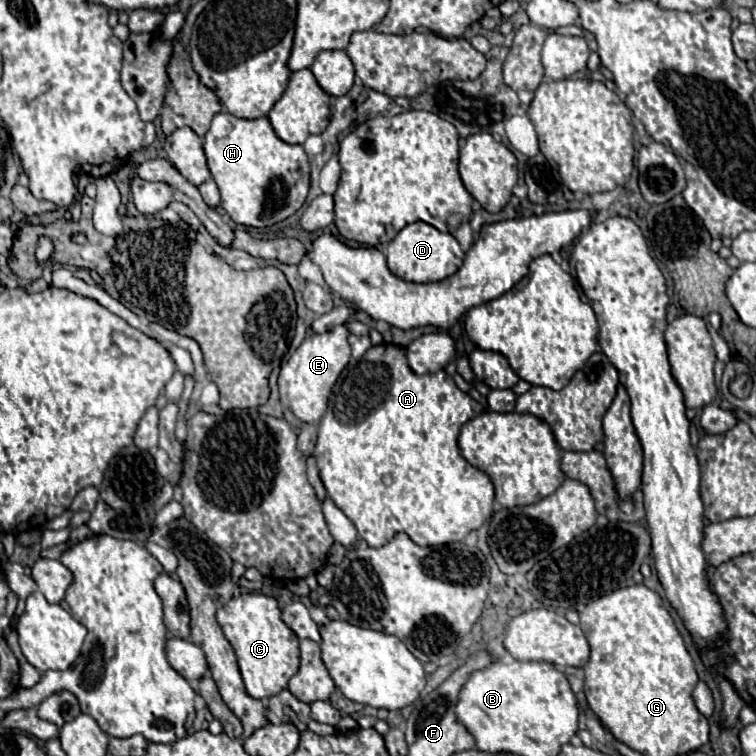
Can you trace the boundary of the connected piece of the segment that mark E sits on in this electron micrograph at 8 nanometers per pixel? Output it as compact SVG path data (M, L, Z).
M340 324L324 334L316 334L306 338L300 348L282 364L278 386L282 400L290 406L290 410L302 420L310 424L318 424L318 420L326 412L326 402L336 384L340 372L346 368L350 360L350 344L348 344L348 326Z

